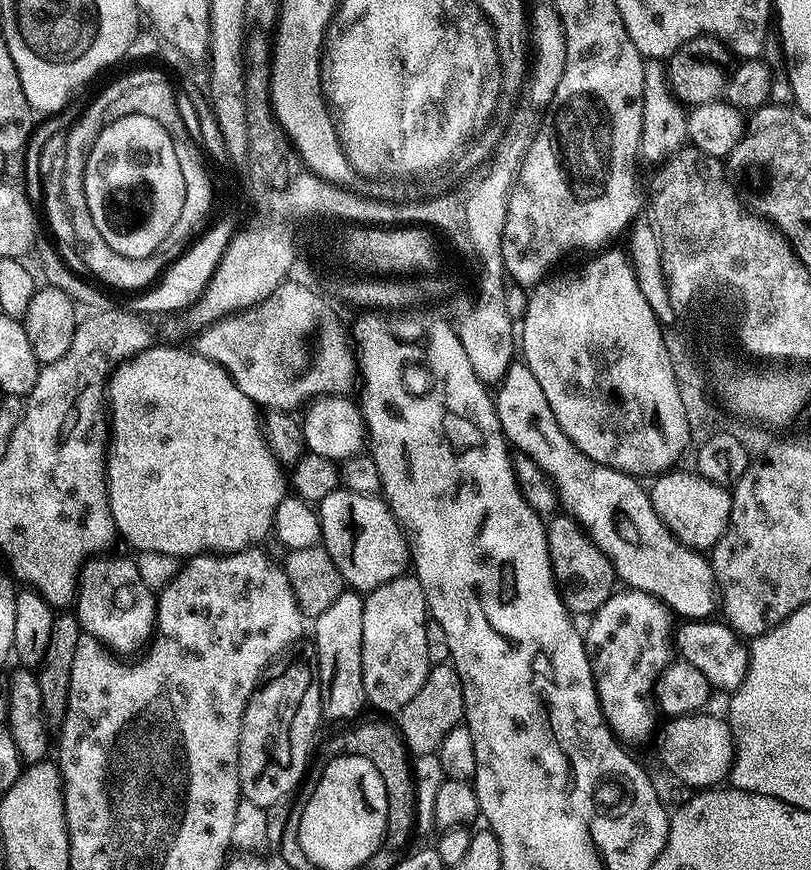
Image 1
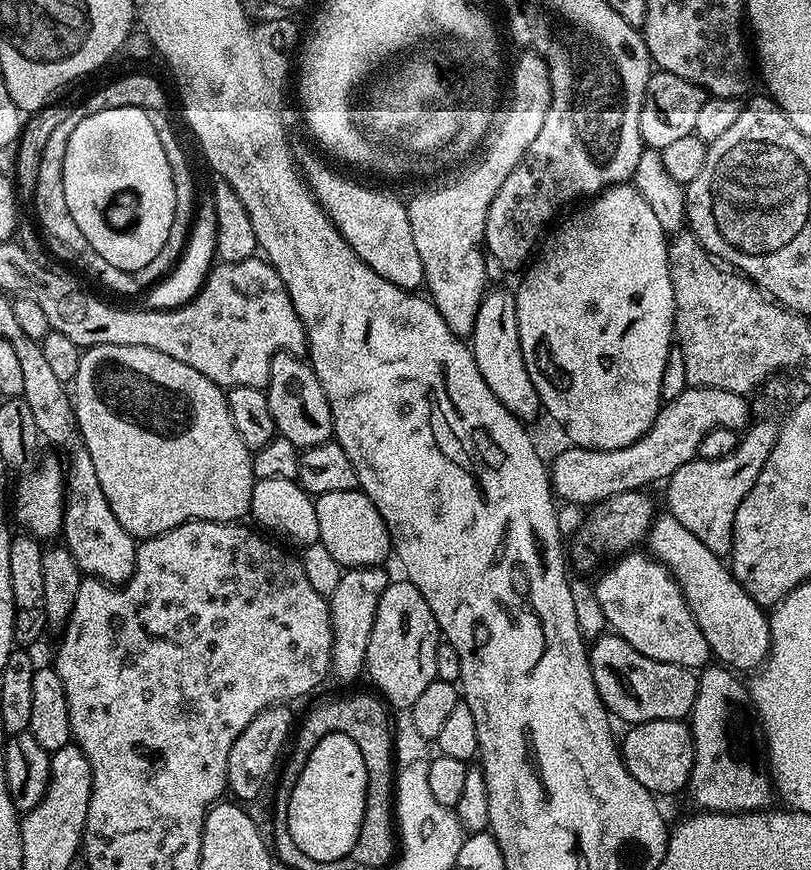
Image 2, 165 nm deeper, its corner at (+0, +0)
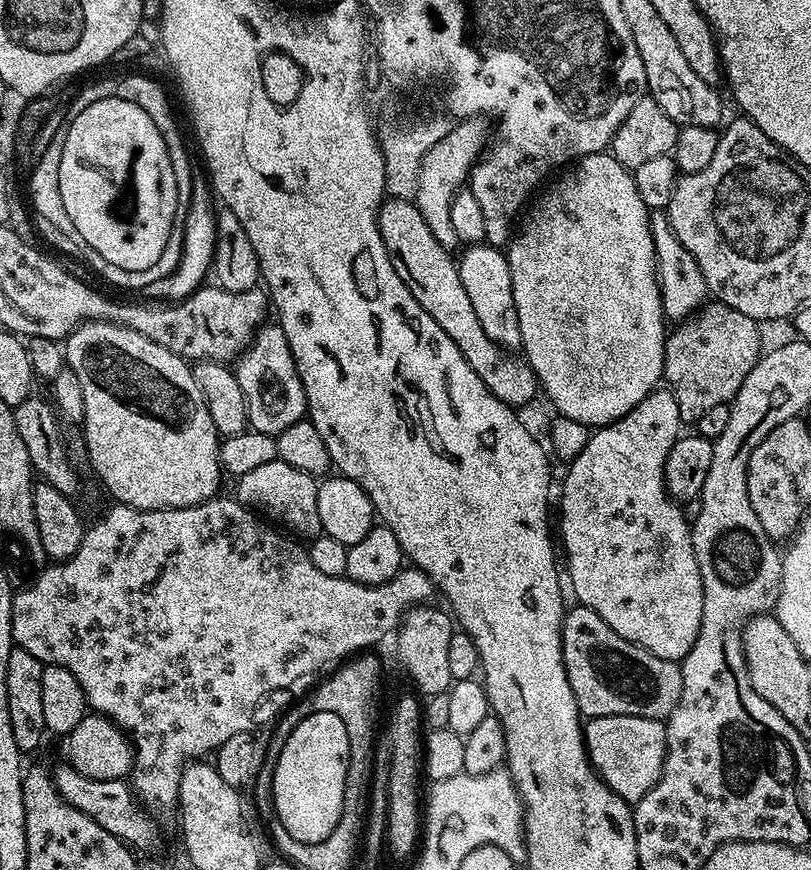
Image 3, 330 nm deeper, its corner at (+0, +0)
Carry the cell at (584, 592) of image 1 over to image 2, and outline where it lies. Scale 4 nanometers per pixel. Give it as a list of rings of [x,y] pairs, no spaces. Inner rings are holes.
[[[648,490],[618,493],[608,500],[591,505],[587,509],[583,524],[571,537],[571,563],[573,560],[580,568],[592,568],[596,564],[596,556],[602,555],[603,552],[623,554],[639,545],[636,543],[645,539],[648,529],[652,527],[652,522],[658,515],[650,493],[652,492]]]

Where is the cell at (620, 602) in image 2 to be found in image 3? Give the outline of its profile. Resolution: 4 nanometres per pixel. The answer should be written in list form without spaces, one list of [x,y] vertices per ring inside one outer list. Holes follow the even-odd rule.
[[[664,386],[657,387],[656,391],[650,393],[646,398],[642,398],[642,402],[638,402],[638,406],[634,406],[634,410],[630,410],[630,414],[618,418],[613,424],[607,424],[604,428],[595,429],[589,435],[582,454],[578,454],[567,465],[568,473],[565,474],[564,485],[560,488],[560,532],[558,528],[559,539],[560,536],[564,539],[562,556],[563,559],[564,556],[568,559],[566,580],[567,583],[568,580],[572,583],[572,592],[580,599],[577,601],[583,607],[594,610],[594,614],[598,614],[598,618],[602,618],[602,622],[606,622],[606,626],[610,626],[610,630],[614,630],[614,634],[622,634],[622,638],[626,638],[626,642],[634,642],[638,646],[650,650],[650,654],[654,654],[658,658],[677,662],[683,661],[684,656],[690,654],[690,646],[694,646],[694,642],[698,638],[698,630],[702,626],[702,610],[704,609],[702,574],[698,566],[698,558],[694,554],[690,520],[689,517],[684,517],[684,512],[680,509],[683,507],[669,496],[668,487],[664,484],[666,454],[670,454],[670,450],[681,432],[682,421],[678,414],[678,402],[672,391]]]

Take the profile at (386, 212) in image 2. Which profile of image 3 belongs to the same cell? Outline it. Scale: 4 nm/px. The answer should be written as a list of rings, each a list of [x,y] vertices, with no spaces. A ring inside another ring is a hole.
[[[385,199],[378,214],[380,237],[390,253],[390,262],[394,262],[394,270],[402,282],[406,282],[406,290],[418,298],[418,306],[450,334],[454,346],[462,350],[462,358],[470,362],[470,370],[482,378],[484,385],[489,388],[503,404],[521,406],[528,404],[538,396],[538,381],[527,360],[507,360],[507,355],[490,338],[486,338],[486,330],[482,330],[482,322],[478,322],[478,314],[474,314],[474,305],[466,295],[466,286],[462,286],[460,269],[449,249],[443,248],[430,234],[430,226],[426,226],[426,218],[416,209],[411,199]]]

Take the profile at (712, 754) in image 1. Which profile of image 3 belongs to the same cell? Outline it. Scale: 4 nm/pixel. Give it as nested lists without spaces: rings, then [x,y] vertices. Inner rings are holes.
[[[626,714],[593,716],[584,724],[584,745],[588,748],[592,767],[606,782],[606,786],[610,786],[614,794],[618,794],[623,800],[635,802],[642,799],[660,781],[668,753],[668,730],[664,720],[654,718],[638,718]]]

